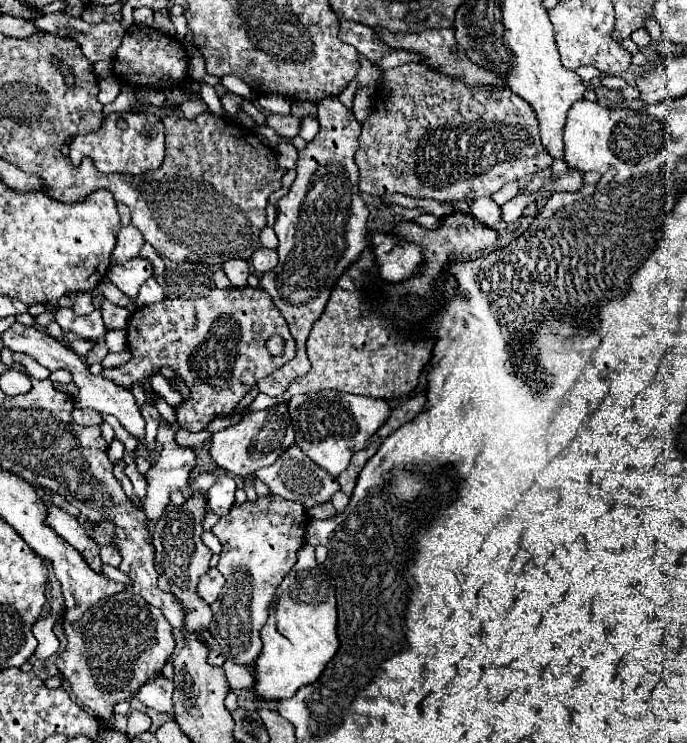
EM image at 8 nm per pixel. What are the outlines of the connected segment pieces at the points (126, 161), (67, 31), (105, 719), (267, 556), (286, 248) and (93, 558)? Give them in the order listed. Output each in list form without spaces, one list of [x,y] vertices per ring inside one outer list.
[[[111,113],[103,119],[101,127],[87,135],[73,137],[69,145],[69,159],[77,167],[83,157],[91,157],[95,167],[103,173],[131,173],[141,175],[157,169],[165,157],[165,129],[157,115],[141,113]]]
[[[51,13],[33,19],[33,23],[47,33],[75,39],[89,61],[113,59],[126,31],[118,21],[89,25],[83,19],[69,17],[65,13]]]
[[[121,591],[113,597],[97,601],[79,621],[63,623],[63,633],[67,637],[67,649],[59,655],[57,667],[61,675],[69,681],[73,693],[77,695],[83,707],[91,707],[101,727],[109,727],[113,723],[113,707],[119,701],[127,701],[133,693],[153,675],[161,673],[161,667],[167,663],[169,655],[173,653],[175,641],[169,621],[165,621],[163,613],[151,607],[143,597],[135,595],[133,591]]]
[[[259,497],[255,503],[245,501],[243,505],[233,505],[233,509],[211,529],[223,545],[217,569],[227,583],[221,591],[221,599],[211,605],[213,621],[209,631],[219,641],[223,653],[235,657],[241,665],[251,665],[261,653],[259,629],[267,621],[275,589],[297,563],[297,551],[305,543],[305,525],[307,515],[303,505],[283,497]]]
[[[325,97],[319,101],[317,117],[321,123],[319,133],[303,151],[299,151],[297,179],[289,193],[277,203],[279,213],[273,229],[279,237],[279,265],[261,277],[261,287],[273,297],[273,303],[285,317],[289,331],[297,341],[295,359],[257,383],[259,391],[269,397],[283,395],[295,377],[309,371],[311,365],[305,353],[307,335],[313,323],[321,317],[337,277],[367,247],[369,209],[359,197],[359,169],[353,159],[359,149],[357,137],[361,133],[361,125],[339,97]]]
[[[49,507],[49,515],[47,515],[47,525],[53,527],[69,545],[73,545],[89,563],[89,567],[95,573],[103,573],[101,571],[101,557],[99,557],[99,545],[87,535],[85,527],[77,523],[75,517],[67,515],[65,511],[57,509],[57,507]]]

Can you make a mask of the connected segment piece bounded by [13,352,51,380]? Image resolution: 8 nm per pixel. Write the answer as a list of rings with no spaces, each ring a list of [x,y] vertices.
[[[14,352],[13,360],[14,362],[23,365],[28,371],[27,373],[30,376],[33,376],[33,378],[35,379],[47,379],[51,373],[47,368],[40,365],[37,361],[35,361],[32,357],[27,354]]]

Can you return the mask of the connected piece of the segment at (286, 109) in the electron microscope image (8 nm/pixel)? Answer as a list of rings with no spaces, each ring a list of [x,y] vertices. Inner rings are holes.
[[[260,95],[259,105],[267,111],[267,113],[275,113],[280,115],[288,115],[291,111],[291,103],[287,97],[283,95]]]

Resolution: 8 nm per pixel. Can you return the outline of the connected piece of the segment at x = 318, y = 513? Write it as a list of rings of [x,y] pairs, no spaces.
[[[325,503],[325,505],[319,505],[319,507],[311,507],[311,509],[307,511],[307,515],[309,515],[311,519],[331,519],[335,513],[337,513],[337,511],[335,511],[335,507],[333,507],[331,503]]]

